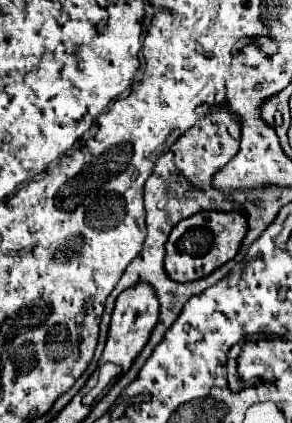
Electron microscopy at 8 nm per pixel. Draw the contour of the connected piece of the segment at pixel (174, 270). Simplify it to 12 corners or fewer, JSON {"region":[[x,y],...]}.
{"region":[[199,212],[165,244],[165,272],[193,282],[233,260],[239,212]]}

